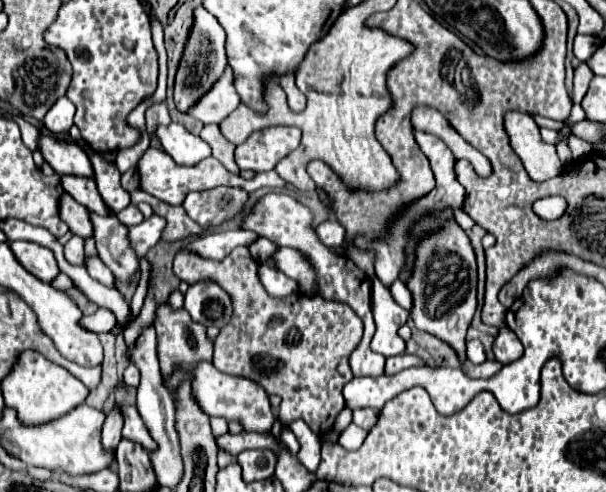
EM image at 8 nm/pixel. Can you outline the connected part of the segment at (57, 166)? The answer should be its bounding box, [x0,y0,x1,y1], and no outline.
[37,134,93,176]

